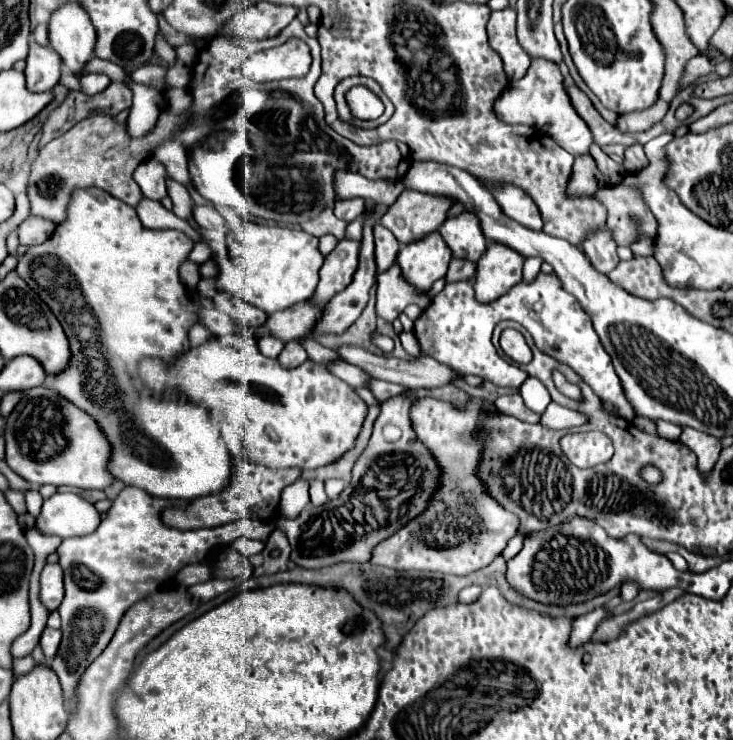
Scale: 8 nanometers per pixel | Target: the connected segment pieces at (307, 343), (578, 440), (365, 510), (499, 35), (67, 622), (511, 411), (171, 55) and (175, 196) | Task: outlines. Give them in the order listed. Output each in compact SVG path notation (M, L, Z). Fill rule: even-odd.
M303 337L303 347L305 347L309 359L313 359L315 363L323 363L323 361L329 363L331 359L333 359L333 361L339 359L339 355L337 355L333 349L327 349L327 347L319 345L317 341L313 341L313 339L309 339L309 337Z
M567 433L559 439L559 445L567 459L579 469L591 469L613 457L611 439L605 433Z
M413 391L405 393L403 397L391 397L391 401L383 403L383 409L373 425L373 435L369 439L369 445L359 455L353 467L351 477L351 489L343 491L337 499L329 499L323 505L307 505L295 519L279 519L279 529L287 535L291 543L291 559L305 569L319 569L325 565L341 563L341 561L365 561L365 553L375 549L375 545L387 537L391 537L397 529L401 529L411 517L417 517L429 503L433 491L439 485L439 467L429 455L429 451L415 439L415 433L411 429L409 421L409 407L413 401ZM395 425L401 429L401 437L397 441L387 441L383 437L383 427Z
M505 9L505 11L493 13L487 23L489 45L501 55L509 79L523 77L531 63L529 55L521 49L517 41L515 19L517 19L517 13L513 9Z
M125 487L113 501L111 509L107 511L95 533L85 537L71 537L59 545L59 565L65 573L65 599L57 609L63 621L63 639L51 663L51 669L57 673L65 699L71 707L75 707L77 703L79 677L85 673L87 665L91 665L109 645L123 613L133 603L163 587L167 579L171 581L185 565L203 561L207 557L207 551L229 545L241 536L248 537L249 533L245 531L248 521L246 518L221 527L191 531L167 527L161 521L161 511L167 505L185 503L187 501L165 501L145 493L143 489ZM83 611L99 613L103 621Z
M519 393L501 395L501 397L495 401L495 405L497 405L499 411L505 413L505 415L513 415L513 417L525 421L525 423L539 423L539 415L525 407L525 403L523 403L523 399L521 399Z
M159 33L159 35L157 35L157 45L155 45L155 51L157 51L157 55L159 55L165 63L175 61L175 49L173 49L171 45L167 45L167 41L165 41L163 33Z
M173 179L169 181L167 189L169 189L169 197L171 197L171 201L173 201L173 213L175 213L177 217L189 221L189 219L193 217L193 201L191 201L189 191L187 191L181 183L177 183L177 181L173 181Z

